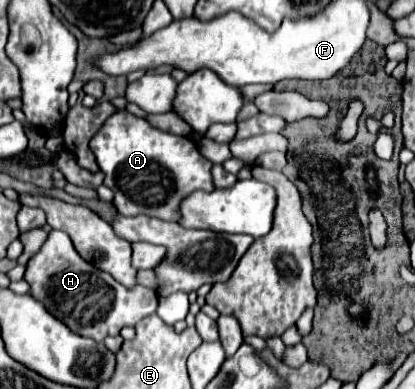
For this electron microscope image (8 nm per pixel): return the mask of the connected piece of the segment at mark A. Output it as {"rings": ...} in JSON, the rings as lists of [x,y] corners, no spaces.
{"rings":[[[119,111],[105,125],[99,129],[99,133],[91,141],[91,151],[97,157],[99,169],[105,173],[105,185],[113,191],[113,203],[117,211],[125,217],[135,217],[135,215],[147,215],[147,217],[157,217],[163,221],[179,221],[181,217],[181,201],[189,197],[195,191],[213,191],[213,175],[211,167],[213,163],[207,161],[199,149],[197,143],[191,141],[189,137],[179,137],[167,131],[161,131],[153,127],[147,119],[135,117],[129,111]]]}

